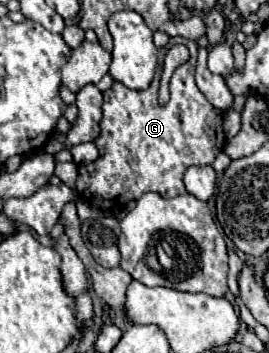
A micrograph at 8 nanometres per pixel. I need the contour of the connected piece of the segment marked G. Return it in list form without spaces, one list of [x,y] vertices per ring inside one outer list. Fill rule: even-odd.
[[[172,37],[170,43],[160,49],[160,57],[158,57],[160,65],[158,65],[158,71],[148,89],[134,91],[122,83],[114,83],[104,93],[104,105],[102,105],[104,117],[100,121],[102,133],[94,141],[100,151],[100,157],[94,163],[80,165],[80,175],[76,181],[78,193],[84,201],[88,201],[90,205],[100,207],[100,209],[114,209],[114,207],[124,207],[130,199],[140,199],[148,191],[156,191],[162,197],[176,197],[176,195],[186,193],[182,177],[190,165],[212,165],[214,163],[216,155],[224,149],[226,135],[222,131],[220,111],[216,107],[212,107],[208,103],[208,99],[196,87],[196,81],[194,81],[196,57],[198,57],[196,41],[190,41],[184,37]],[[178,43],[182,43],[190,49],[190,59],[174,71],[174,75],[170,79],[170,101],[168,101],[168,105],[162,107],[162,105],[158,105],[158,77],[162,73],[162,61],[164,61],[166,51]]]

